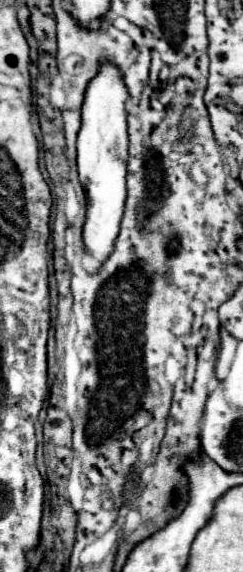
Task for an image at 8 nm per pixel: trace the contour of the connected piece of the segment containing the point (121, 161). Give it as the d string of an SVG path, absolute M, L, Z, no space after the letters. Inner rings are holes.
M101 59L97 75L89 81L81 111L81 129L77 137L77 167L79 181L87 195L87 221L83 227L83 241L89 255L99 263L113 251L113 241L119 233L119 223L125 207L125 175L127 175L127 109L129 91L123 79L123 71Z

